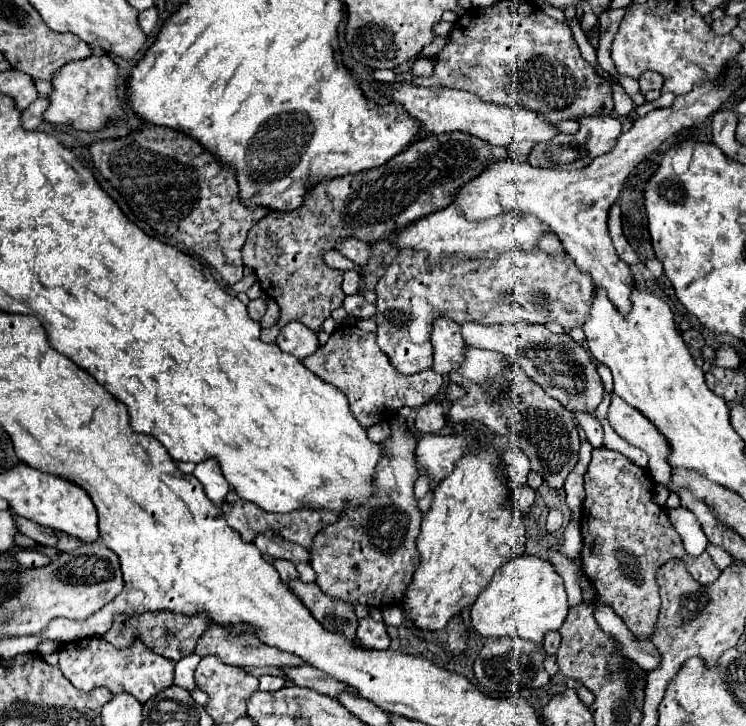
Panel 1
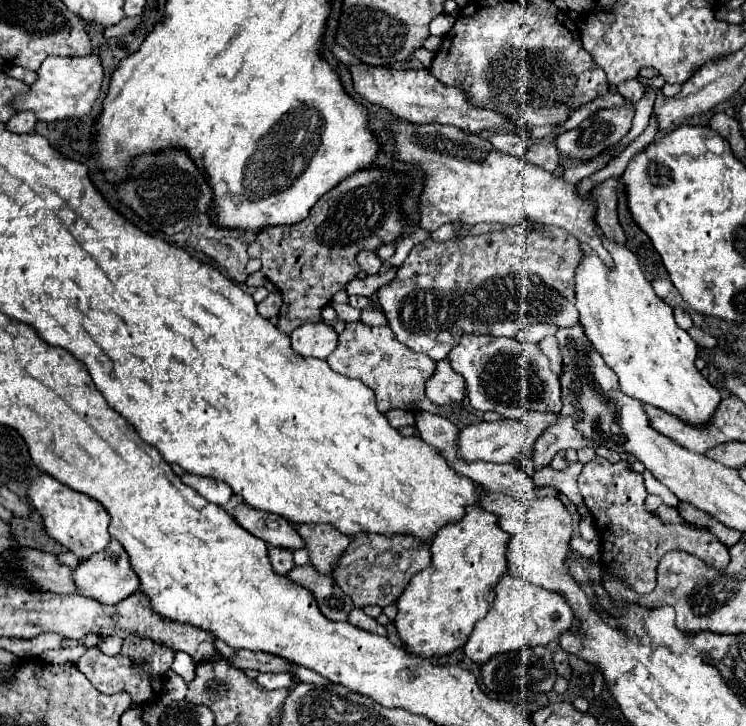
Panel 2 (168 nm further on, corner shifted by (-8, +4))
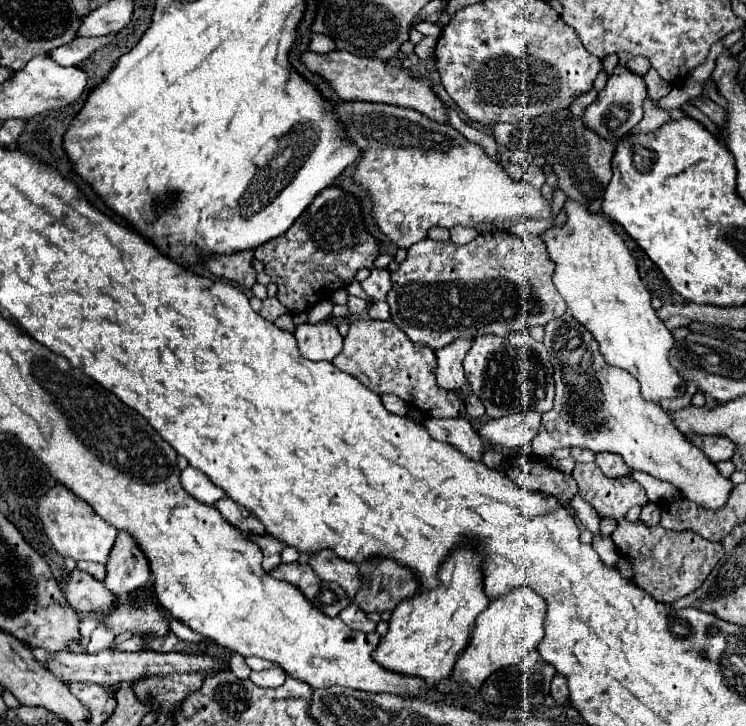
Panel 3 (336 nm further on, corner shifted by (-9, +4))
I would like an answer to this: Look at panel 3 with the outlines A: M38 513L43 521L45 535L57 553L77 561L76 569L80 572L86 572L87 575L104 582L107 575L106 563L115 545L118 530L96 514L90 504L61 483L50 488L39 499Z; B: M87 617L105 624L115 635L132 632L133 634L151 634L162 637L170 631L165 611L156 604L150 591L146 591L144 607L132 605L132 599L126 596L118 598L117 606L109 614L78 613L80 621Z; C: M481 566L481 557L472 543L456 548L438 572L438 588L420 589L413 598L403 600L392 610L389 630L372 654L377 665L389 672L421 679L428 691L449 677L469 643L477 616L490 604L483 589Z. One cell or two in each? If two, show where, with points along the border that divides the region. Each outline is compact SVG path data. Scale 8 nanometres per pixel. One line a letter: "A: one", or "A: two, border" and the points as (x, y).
A: two, border (77, 561), (88, 560), (105, 564)
B: one
C: one

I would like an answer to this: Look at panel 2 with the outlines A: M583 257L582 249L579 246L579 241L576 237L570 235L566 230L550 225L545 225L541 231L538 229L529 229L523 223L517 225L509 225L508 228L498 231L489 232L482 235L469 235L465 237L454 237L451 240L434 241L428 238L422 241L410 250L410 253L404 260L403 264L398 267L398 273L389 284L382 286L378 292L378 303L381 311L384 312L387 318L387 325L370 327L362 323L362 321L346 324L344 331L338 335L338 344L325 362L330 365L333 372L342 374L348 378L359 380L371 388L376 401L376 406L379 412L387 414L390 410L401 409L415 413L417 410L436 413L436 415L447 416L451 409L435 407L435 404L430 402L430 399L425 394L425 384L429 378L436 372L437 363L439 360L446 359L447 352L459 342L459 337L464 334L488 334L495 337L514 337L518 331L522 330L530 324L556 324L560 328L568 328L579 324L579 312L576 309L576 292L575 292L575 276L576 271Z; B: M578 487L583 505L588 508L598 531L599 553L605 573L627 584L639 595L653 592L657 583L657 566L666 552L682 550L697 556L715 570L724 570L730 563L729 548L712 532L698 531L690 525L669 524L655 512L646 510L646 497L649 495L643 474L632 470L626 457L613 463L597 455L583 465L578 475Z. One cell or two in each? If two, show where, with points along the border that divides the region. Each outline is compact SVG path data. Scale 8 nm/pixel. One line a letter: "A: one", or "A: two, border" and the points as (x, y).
A: two, border (387, 324), (393, 335), (400, 342), (437, 362)
B: one

